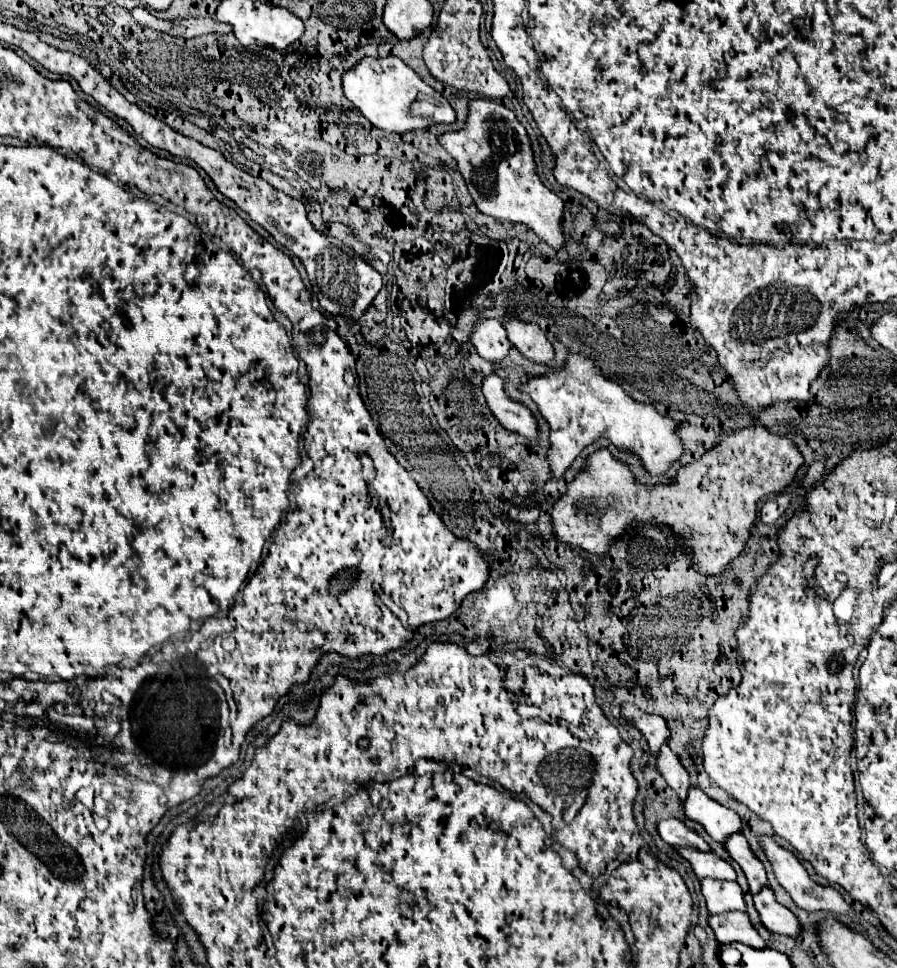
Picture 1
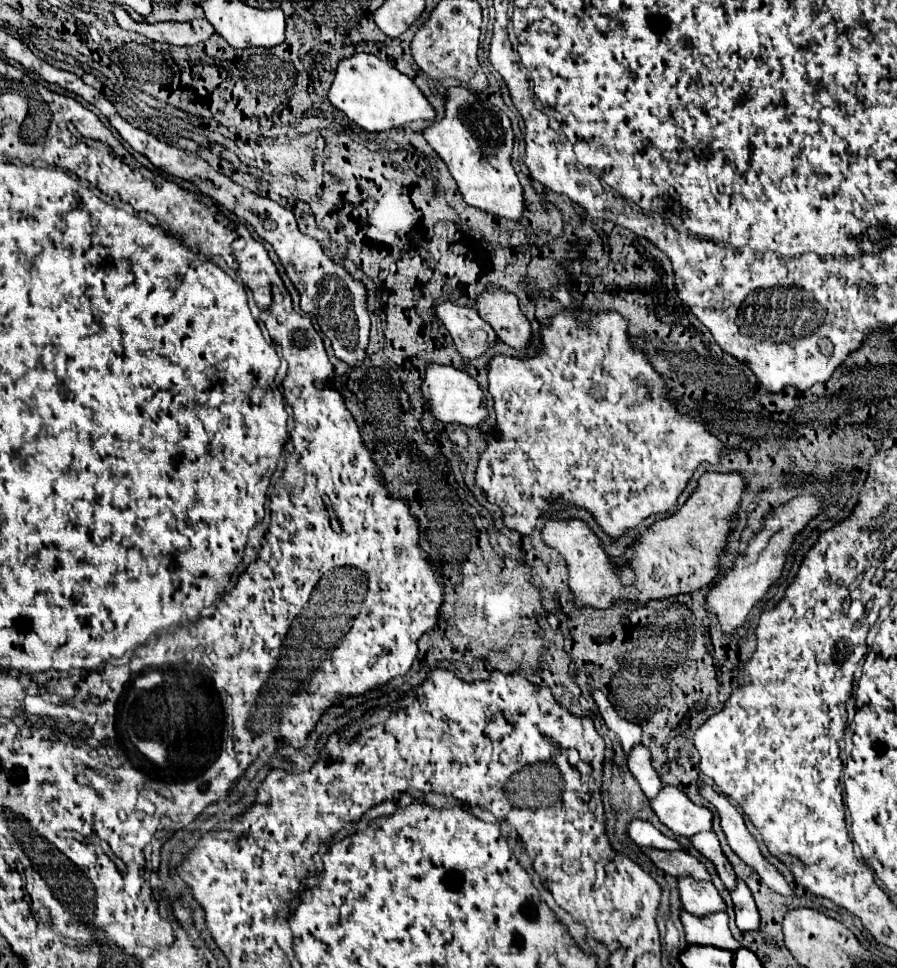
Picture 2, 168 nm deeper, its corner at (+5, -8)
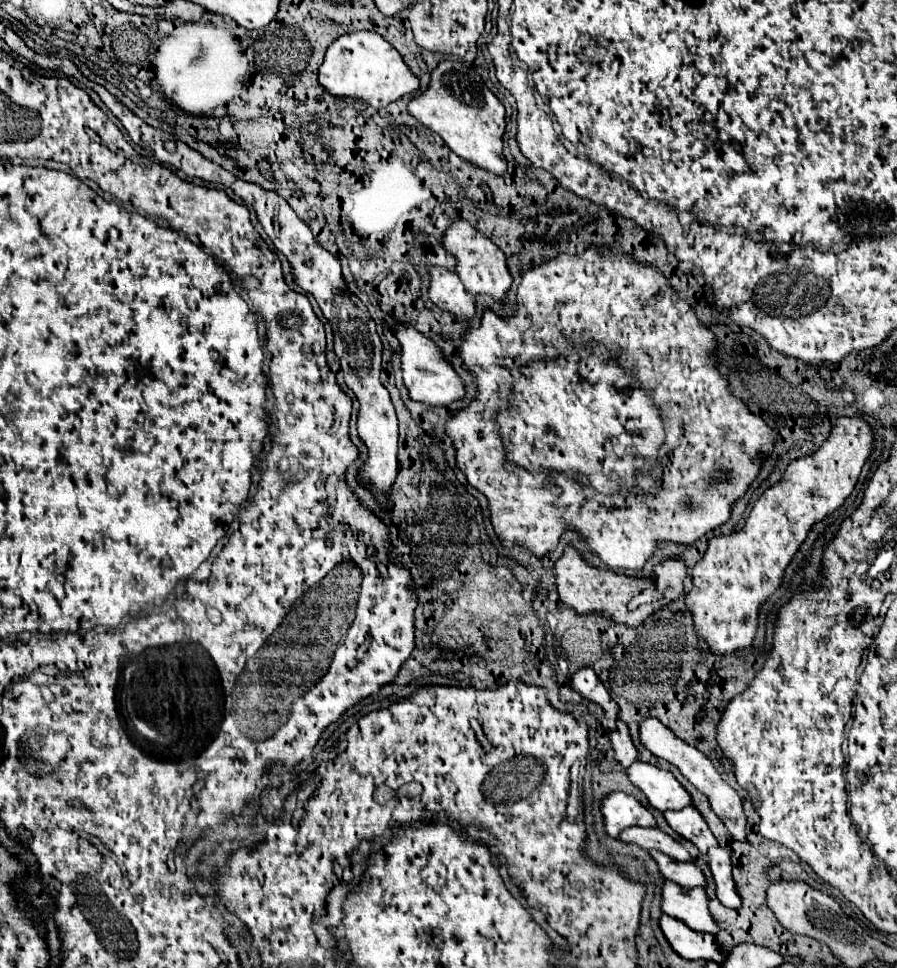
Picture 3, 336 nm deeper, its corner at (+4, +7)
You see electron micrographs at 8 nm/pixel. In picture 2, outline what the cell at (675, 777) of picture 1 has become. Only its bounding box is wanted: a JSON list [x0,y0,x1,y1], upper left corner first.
[628,744,664,798]

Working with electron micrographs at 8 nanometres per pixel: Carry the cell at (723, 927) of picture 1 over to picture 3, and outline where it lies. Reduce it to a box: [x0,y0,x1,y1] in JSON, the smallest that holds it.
[661,879,717,935]

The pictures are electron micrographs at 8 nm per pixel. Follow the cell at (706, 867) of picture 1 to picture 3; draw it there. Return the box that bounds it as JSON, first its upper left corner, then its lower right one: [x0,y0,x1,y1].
[617,827,691,861]

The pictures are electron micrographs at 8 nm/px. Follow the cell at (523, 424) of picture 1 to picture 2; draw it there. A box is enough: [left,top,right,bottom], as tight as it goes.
[422,362,488,426]

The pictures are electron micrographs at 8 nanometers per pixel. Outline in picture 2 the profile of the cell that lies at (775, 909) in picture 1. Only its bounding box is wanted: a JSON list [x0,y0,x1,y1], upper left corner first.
[732,880,762,930]

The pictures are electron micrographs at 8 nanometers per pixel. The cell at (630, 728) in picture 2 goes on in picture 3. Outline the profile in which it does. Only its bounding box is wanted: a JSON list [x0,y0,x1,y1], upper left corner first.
[569,667,619,729]

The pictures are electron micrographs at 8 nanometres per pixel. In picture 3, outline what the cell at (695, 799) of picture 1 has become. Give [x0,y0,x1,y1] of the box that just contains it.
[625,761,691,811]

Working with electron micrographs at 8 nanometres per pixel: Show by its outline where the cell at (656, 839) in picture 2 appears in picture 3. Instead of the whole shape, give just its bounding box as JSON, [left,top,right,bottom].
[599,791,655,839]

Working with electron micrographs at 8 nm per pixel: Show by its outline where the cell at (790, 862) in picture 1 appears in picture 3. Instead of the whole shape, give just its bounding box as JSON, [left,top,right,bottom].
[639,717,745,839]

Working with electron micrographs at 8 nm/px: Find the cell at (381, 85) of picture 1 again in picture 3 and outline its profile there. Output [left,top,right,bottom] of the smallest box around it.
[319,31,419,107]

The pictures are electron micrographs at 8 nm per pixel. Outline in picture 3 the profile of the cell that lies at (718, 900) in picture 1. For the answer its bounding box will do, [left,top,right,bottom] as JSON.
[649,849,705,889]

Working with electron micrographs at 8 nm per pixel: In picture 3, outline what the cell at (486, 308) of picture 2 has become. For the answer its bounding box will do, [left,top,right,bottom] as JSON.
[441,219,511,299]

